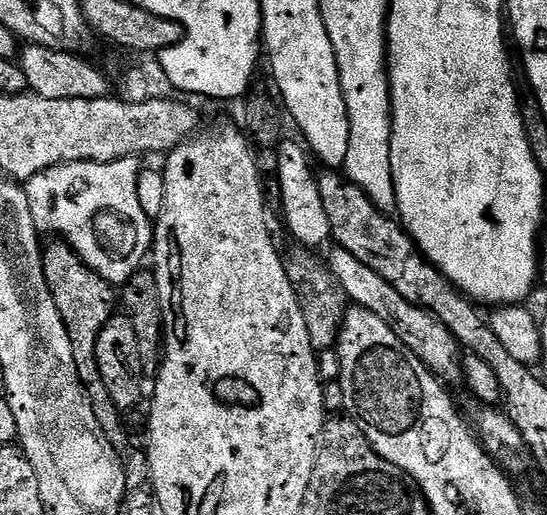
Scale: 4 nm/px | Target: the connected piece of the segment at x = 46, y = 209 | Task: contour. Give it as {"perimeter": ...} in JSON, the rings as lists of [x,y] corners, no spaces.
{"perimeter":[[[139,158],[116,159],[113,163],[60,163],[27,180],[30,213],[34,213],[36,229],[53,231],[53,236],[68,243],[108,283],[123,285],[135,271],[141,270],[144,258],[154,247],[154,227],[138,201],[138,177],[142,170]]]}

